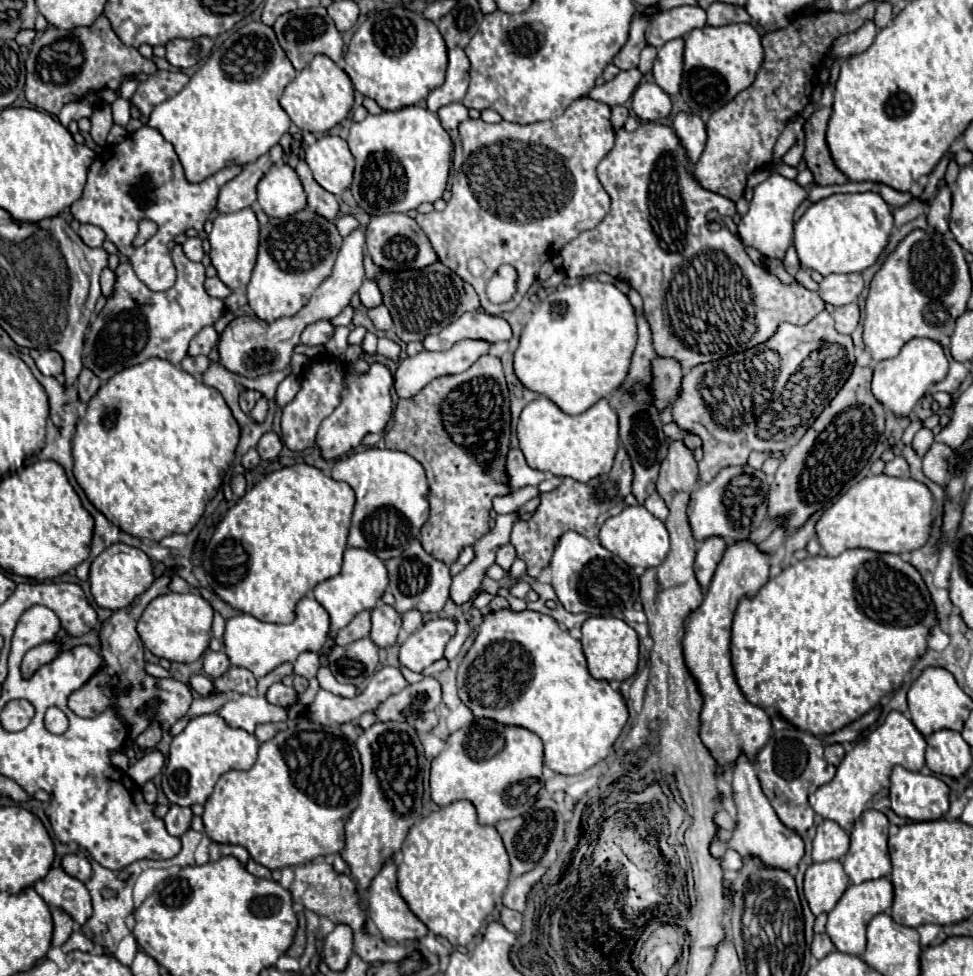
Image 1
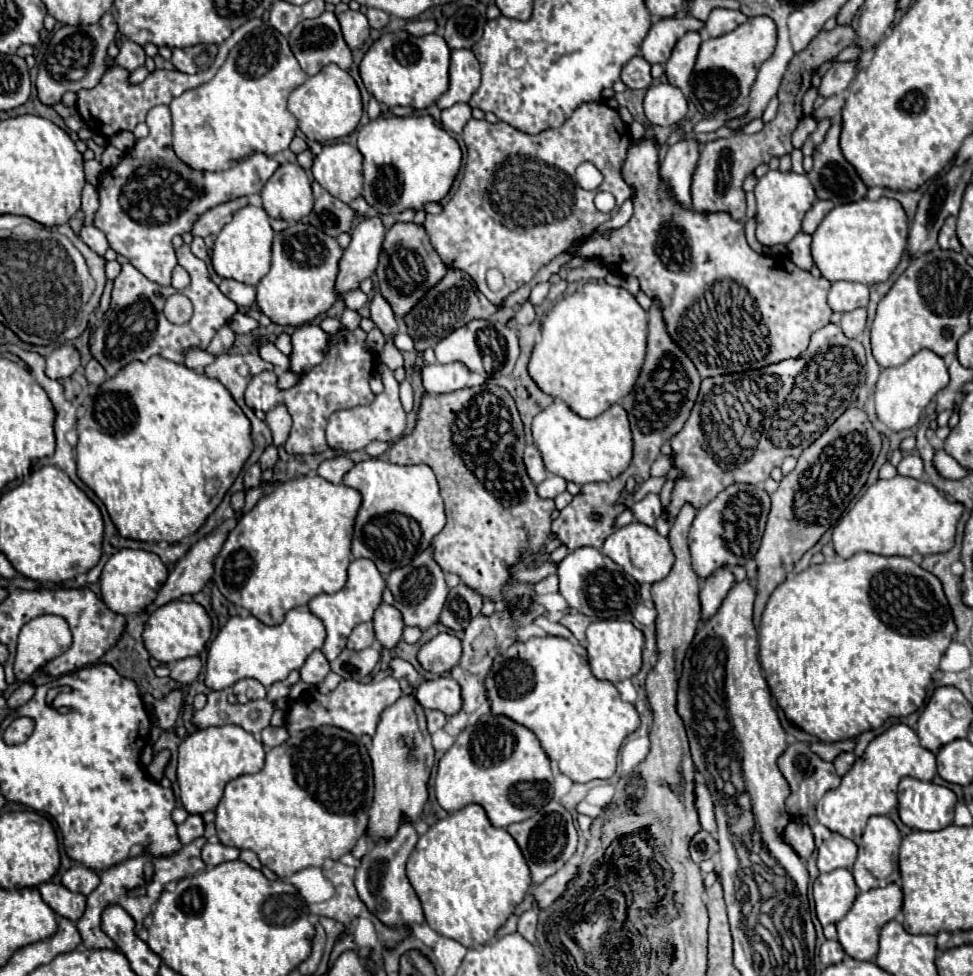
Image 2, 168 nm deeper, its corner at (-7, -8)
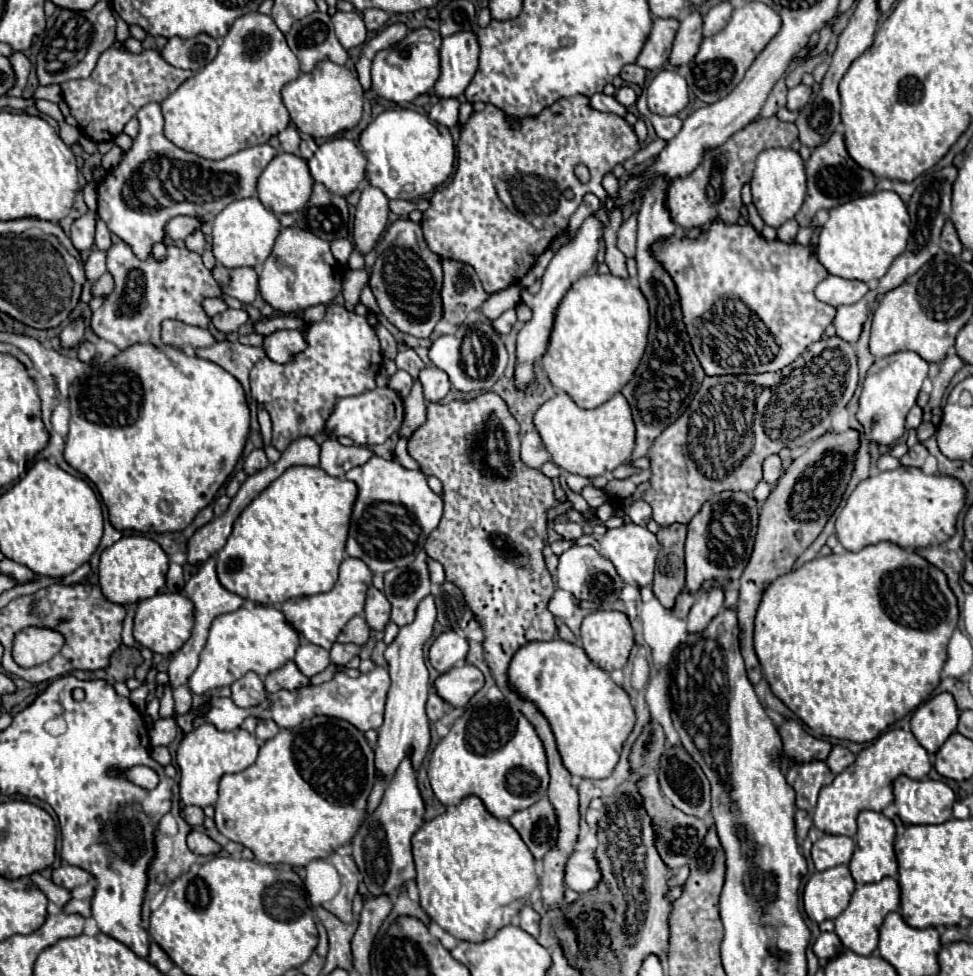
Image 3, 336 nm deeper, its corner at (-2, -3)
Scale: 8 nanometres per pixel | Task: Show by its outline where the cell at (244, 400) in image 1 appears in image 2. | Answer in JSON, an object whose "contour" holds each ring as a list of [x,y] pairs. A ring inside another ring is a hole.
{"contour":[[[339,329],[329,339],[329,349],[325,353],[325,359],[313,367],[309,373],[301,375],[299,381],[291,389],[279,389],[277,387],[277,373],[275,371],[263,371],[255,377],[251,377],[249,387],[245,391],[245,402],[253,410],[262,410],[267,413],[275,409],[275,405],[285,405],[293,427],[285,441],[287,453],[323,453],[327,449],[325,441],[325,425],[327,419],[339,411],[339,409],[351,409],[357,405],[367,405],[375,395],[369,389],[369,377],[375,371],[377,355],[367,345],[367,333],[357,329]]]}

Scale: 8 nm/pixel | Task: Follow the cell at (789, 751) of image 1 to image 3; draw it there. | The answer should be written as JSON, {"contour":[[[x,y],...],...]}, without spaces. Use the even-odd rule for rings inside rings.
{"contour":[[[820,760],[814,762],[790,762],[786,768],[786,780],[796,790],[796,808],[812,812],[822,786],[828,786],[834,776]]]}

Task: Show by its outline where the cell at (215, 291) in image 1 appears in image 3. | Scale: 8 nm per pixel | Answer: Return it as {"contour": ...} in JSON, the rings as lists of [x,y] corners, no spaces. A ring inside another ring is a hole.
{"contour":[[[216,266],[212,270],[214,280],[218,282],[218,286],[222,288],[222,292],[226,296],[234,296],[238,298],[242,304],[250,304],[256,298],[258,292],[258,274],[254,268],[224,268],[224,266]]]}

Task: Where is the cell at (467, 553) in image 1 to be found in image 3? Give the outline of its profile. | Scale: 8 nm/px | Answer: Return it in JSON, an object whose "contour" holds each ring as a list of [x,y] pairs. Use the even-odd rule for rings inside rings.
{"contour":[[[428,558],[428,568],[430,568],[430,580],[432,580],[434,584],[444,584],[446,576],[444,576],[444,568],[442,568],[442,564],[440,564],[440,562],[434,562],[434,560]]]}

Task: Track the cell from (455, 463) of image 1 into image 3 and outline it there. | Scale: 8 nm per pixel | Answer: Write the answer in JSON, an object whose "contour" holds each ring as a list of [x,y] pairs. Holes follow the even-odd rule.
{"contour":[[[482,392],[472,400],[452,400],[448,404],[428,404],[428,416],[426,422],[410,436],[408,442],[408,454],[420,464],[420,470],[426,476],[436,476],[442,482],[442,500],[444,500],[444,516],[438,524],[438,528],[430,534],[426,540],[426,554],[432,560],[438,560],[446,570],[446,580],[456,584],[474,616],[480,620],[484,628],[484,658],[494,674],[496,684],[504,692],[506,698],[510,698],[514,704],[518,704],[520,712],[528,718],[528,722],[536,728],[546,756],[548,756],[548,768],[550,768],[550,786],[548,786],[548,798],[558,814],[558,846],[556,850],[550,850],[544,864],[542,874],[542,900],[544,908],[554,908],[564,902],[564,886],[562,886],[562,866],[566,864],[568,854],[572,852],[578,836],[578,792],[570,784],[570,772],[562,766],[560,754],[556,750],[554,734],[548,726],[548,722],[538,714],[536,706],[518,698],[518,694],[510,692],[506,686],[506,666],[514,652],[530,642],[530,640],[552,640],[556,634],[556,620],[548,612],[546,604],[556,590],[554,580],[544,564],[544,530],[548,526],[548,510],[558,506],[554,484],[550,478],[546,478],[540,470],[530,470],[520,460],[520,426],[516,418],[510,414],[506,402],[496,392]]]}

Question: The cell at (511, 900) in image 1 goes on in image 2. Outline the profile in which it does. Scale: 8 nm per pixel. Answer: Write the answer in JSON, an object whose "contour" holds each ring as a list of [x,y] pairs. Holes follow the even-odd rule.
{"contour":[[[567,863],[567,865],[563,865],[555,875],[551,875],[545,883],[535,885],[535,887],[531,889],[531,893],[535,895],[537,907],[539,907],[539,909],[545,909],[545,907],[549,907],[553,901],[557,901],[557,899],[565,893],[567,883],[577,877],[577,871],[579,871],[577,865]]]}

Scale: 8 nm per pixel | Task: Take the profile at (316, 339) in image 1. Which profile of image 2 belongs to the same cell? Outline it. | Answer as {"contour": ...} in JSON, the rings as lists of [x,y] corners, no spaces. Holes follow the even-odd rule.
{"contour":[[[301,325],[291,335],[293,351],[289,355],[289,371],[303,375],[311,367],[319,365],[325,357],[329,335],[317,325]]]}

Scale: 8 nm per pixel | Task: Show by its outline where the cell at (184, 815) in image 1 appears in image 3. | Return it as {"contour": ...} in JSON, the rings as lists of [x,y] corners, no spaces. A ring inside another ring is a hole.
{"contour":[[[186,806],[186,808],[182,808],[182,810],[180,810],[180,816],[182,816],[192,828],[200,828],[202,822],[204,822],[204,812],[202,812],[202,808],[198,808],[198,806]]]}

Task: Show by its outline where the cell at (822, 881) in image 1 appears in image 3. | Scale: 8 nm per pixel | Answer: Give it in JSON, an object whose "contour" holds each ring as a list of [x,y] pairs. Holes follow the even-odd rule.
{"contour":[[[834,866],[830,870],[816,872],[804,888],[806,916],[818,924],[834,920],[848,906],[854,886],[848,866]]]}

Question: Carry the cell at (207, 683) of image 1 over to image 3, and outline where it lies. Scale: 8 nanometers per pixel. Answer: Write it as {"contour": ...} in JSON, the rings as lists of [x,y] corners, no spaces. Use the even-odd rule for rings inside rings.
{"contour":[[[180,686],[174,690],[174,700],[176,700],[176,712],[186,714],[192,708],[192,692],[188,686]]]}

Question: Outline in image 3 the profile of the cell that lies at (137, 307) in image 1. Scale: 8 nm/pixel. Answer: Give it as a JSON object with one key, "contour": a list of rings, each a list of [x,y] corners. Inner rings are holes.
{"contour":[[[116,242],[110,246],[108,254],[108,272],[114,278],[114,290],[104,298],[102,306],[98,310],[92,312],[92,332],[96,336],[100,336],[102,340],[114,342],[120,350],[130,348],[132,344],[142,344],[142,342],[150,342],[154,346],[162,346],[160,340],[160,330],[162,330],[162,322],[172,318],[172,320],[182,320],[184,324],[192,324],[198,328],[208,328],[210,318],[202,308],[202,302],[206,298],[222,298],[222,290],[218,286],[218,282],[214,280],[214,276],[204,268],[202,258],[196,252],[190,252],[188,248],[176,248],[176,246],[168,246],[168,258],[164,262],[158,262],[156,258],[150,258],[148,262],[140,262],[134,252],[130,250],[130,246],[126,246],[126,242]]]}

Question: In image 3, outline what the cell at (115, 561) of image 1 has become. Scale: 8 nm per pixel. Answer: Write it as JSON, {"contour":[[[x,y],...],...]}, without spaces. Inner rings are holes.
{"contour":[[[144,536],[120,538],[116,544],[112,544],[100,554],[98,578],[100,578],[102,594],[110,602],[120,604],[120,606],[152,598],[160,588],[164,588],[166,572],[168,572],[166,552],[154,540],[144,538]]]}

